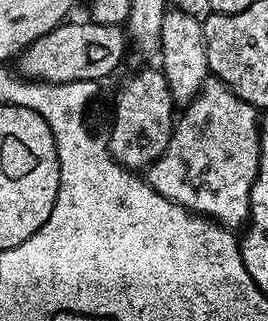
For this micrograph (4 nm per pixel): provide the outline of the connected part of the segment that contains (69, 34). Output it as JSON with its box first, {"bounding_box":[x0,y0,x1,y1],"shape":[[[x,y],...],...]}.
{"bounding_box":[17,21,129,83],"shape":[[[64,21],[49,33],[37,37],[17,56],[17,71],[22,78],[39,80],[47,83],[63,83],[94,79],[103,81],[119,67],[123,54],[128,54],[129,40],[123,27],[101,25],[84,21],[71,23]]]}

